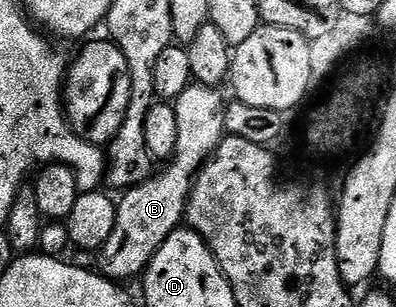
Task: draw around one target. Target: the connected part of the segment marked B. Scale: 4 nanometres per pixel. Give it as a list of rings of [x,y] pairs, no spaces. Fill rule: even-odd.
[[[191,83],[190,87],[173,101],[176,110],[176,150],[166,168],[138,184],[127,188],[117,201],[116,227],[108,242],[100,250],[102,256],[101,275],[115,281],[141,277],[152,262],[156,250],[164,246],[167,238],[183,223],[186,205],[190,202],[190,190],[202,164],[218,149],[218,143],[226,135],[224,114],[226,104],[217,87]]]

